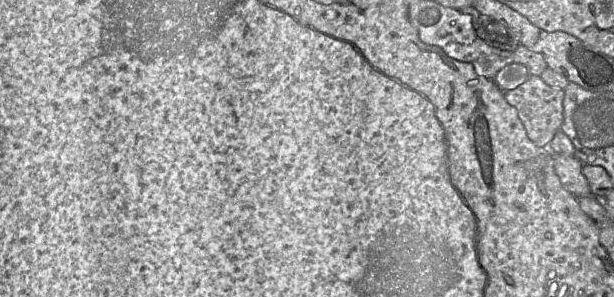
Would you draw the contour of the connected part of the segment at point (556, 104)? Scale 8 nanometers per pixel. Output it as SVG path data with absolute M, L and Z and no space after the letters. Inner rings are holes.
M531 75L523 84L504 92L507 101L517 110L530 140L537 146L548 148L564 120L564 90L551 87L539 76Z

